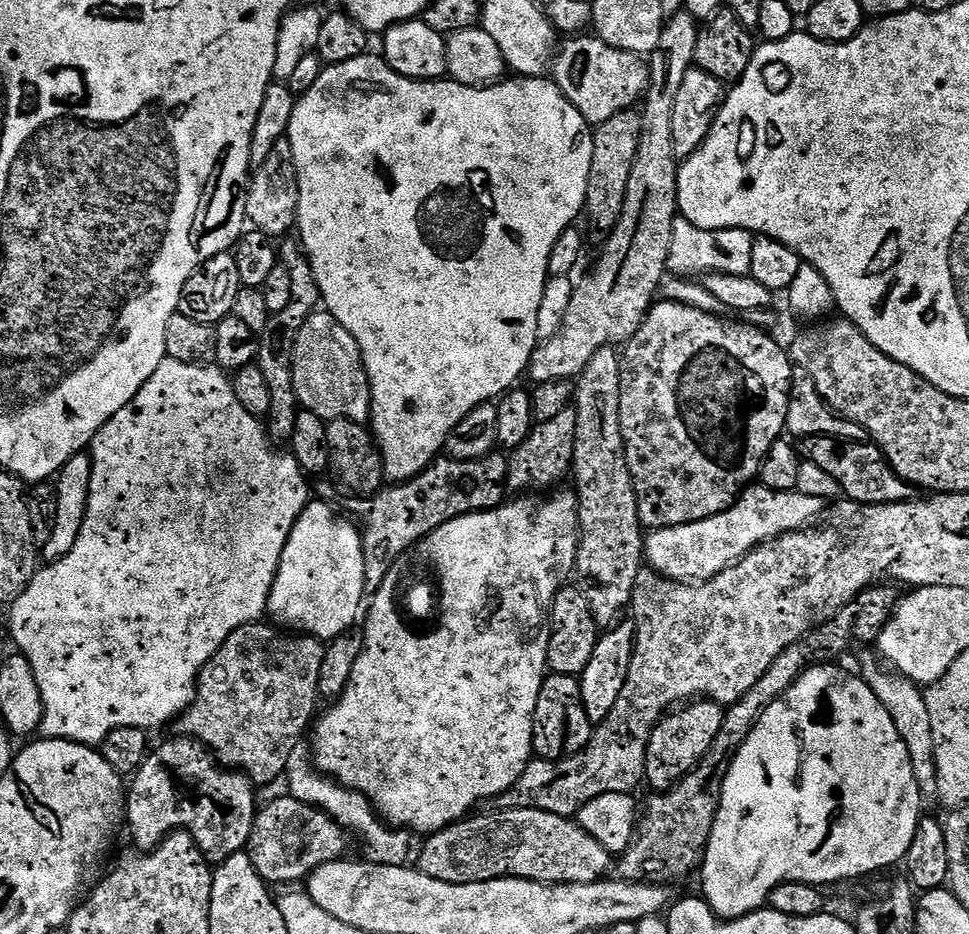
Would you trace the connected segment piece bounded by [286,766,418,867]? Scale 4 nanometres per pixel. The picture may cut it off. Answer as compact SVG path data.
M289 767L286 773L287 795L292 796L298 802L309 804L325 812L335 824L339 824L344 829L351 839L353 836L360 843L360 848L364 851L362 856L365 861L396 867L408 866L411 860L413 863L418 852L417 837L413 833L393 828L391 824L381 820L376 807L365 796L337 784L331 776L323 775L311 767L309 767L310 769L296 767Z

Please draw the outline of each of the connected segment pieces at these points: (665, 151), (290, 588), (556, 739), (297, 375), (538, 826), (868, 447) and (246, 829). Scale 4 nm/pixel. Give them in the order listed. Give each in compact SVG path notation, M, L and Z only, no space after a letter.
M677 14L669 17L662 30L662 38L658 38L658 46L650 54L650 67L648 70L648 90L644 94L642 101L642 134L638 142L638 158L634 158L634 170L630 170L630 186L626 186L626 202L624 203L625 209L632 210L632 208L644 208L640 212L640 217L637 218L636 224L629 218L622 218L616 223L616 228L607 237L608 245L604 248L604 253L600 256L600 261L592 268L592 273L585 278L584 281L577 283L572 290L572 297L570 298L570 306L566 309L566 318L562 322L562 326L558 330L558 334L554 334L549 340L543 341L537 347L536 351L532 353L532 360L528 363L527 375L532 376L531 383L533 385L541 384L542 382L554 382L555 380L566 380L569 382L575 381L586 370L586 366L590 362L590 358L594 358L594 354L598 354L598 350L603 348L610 348L613 346L623 346L628 341L634 338L634 334L644 324L644 319L648 316L654 301L657 299L656 291L660 288L660 283L663 282L664 276L668 272L668 255L670 254L670 238L674 234L674 222L678 219L678 209L680 203L678 202L678 174L680 173L678 161L674 154L674 102L678 98L678 89L681 88L682 82L686 79L688 71L694 67L694 50L698 46L698 38L700 37L700 30L702 24L695 16L691 14Z
M310 502L304 507L298 522L294 522L294 530L290 530L290 538L278 562L278 574L270 590L267 615L273 625L283 626L293 633L314 636L321 642L327 642L357 623L356 615L360 612L360 603L365 603L366 600L364 537L359 527L351 519L348 520L335 516L328 504Z
M548 674L544 677L544 685L538 694L538 706L532 715L532 751L541 760L563 760L565 756L573 756L583 750L590 742L594 725L582 706L582 690L580 681L575 676L558 676Z
M317 310L306 318L292 355L294 394L301 409L318 414L323 420L349 420L367 425L372 419L372 387L366 374L358 342L326 310Z
M536 808L503 809L488 816L475 816L465 817L433 833L419 849L419 871L452 885L498 878L584 885L596 883L609 873L612 854L569 817Z
M805 436L798 444L799 455L805 461L813 463L819 469L826 471L840 487L841 493L849 501L858 504L902 504L913 495L912 485L907 484L901 476L892 469L892 463L884 456L882 449L875 443L850 444L847 440L835 440L829 436Z
M179 739L168 740L157 748L155 745L131 777L126 788L126 828L128 824L132 840L140 847L137 849L141 853L152 851L173 832L189 832L205 858L217 866L231 856L241 855L247 849L258 811L257 789L243 772L220 767L216 757L200 741Z

